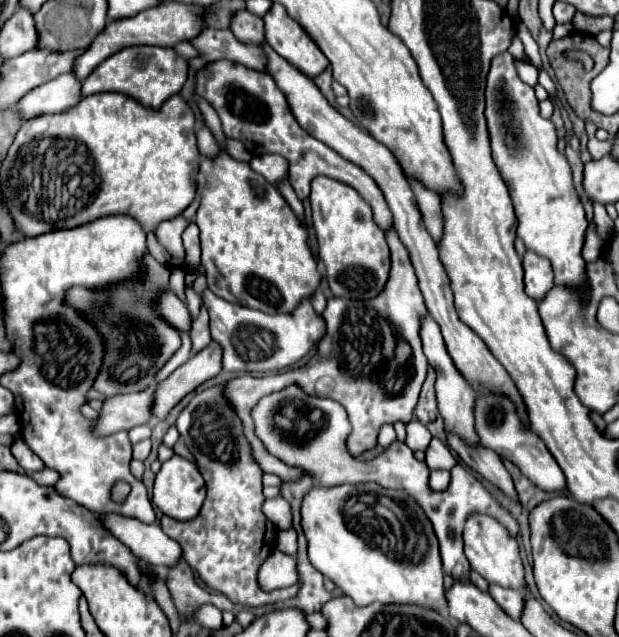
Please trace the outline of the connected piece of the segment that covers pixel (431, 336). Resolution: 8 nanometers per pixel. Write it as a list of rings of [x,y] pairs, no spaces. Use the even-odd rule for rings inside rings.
[[[424,315],[420,319],[420,339],[422,339],[422,347],[424,347],[424,355],[428,357],[428,363],[434,367],[436,371],[436,399],[438,399],[438,411],[444,417],[444,423],[448,427],[448,431],[458,433],[460,437],[464,437],[470,443],[478,443],[476,441],[476,433],[472,429],[472,401],[474,401],[474,389],[472,385],[460,375],[460,371],[456,369],[452,357],[446,351],[442,333],[438,323],[430,317]]]

